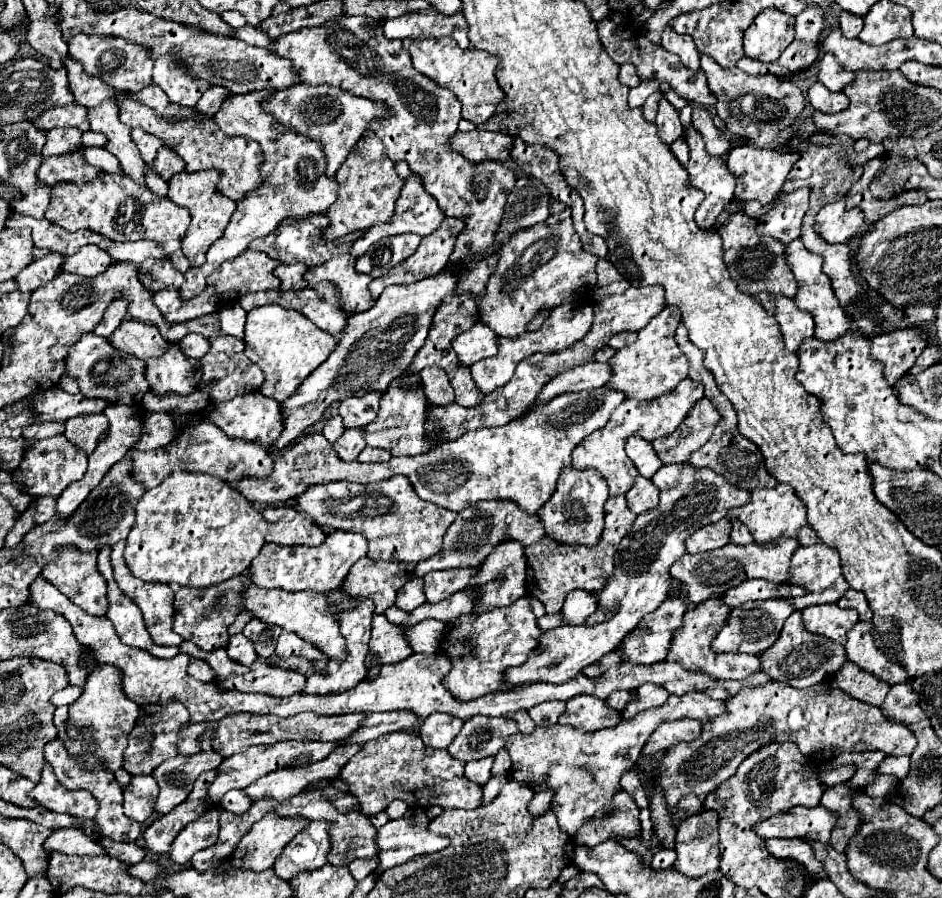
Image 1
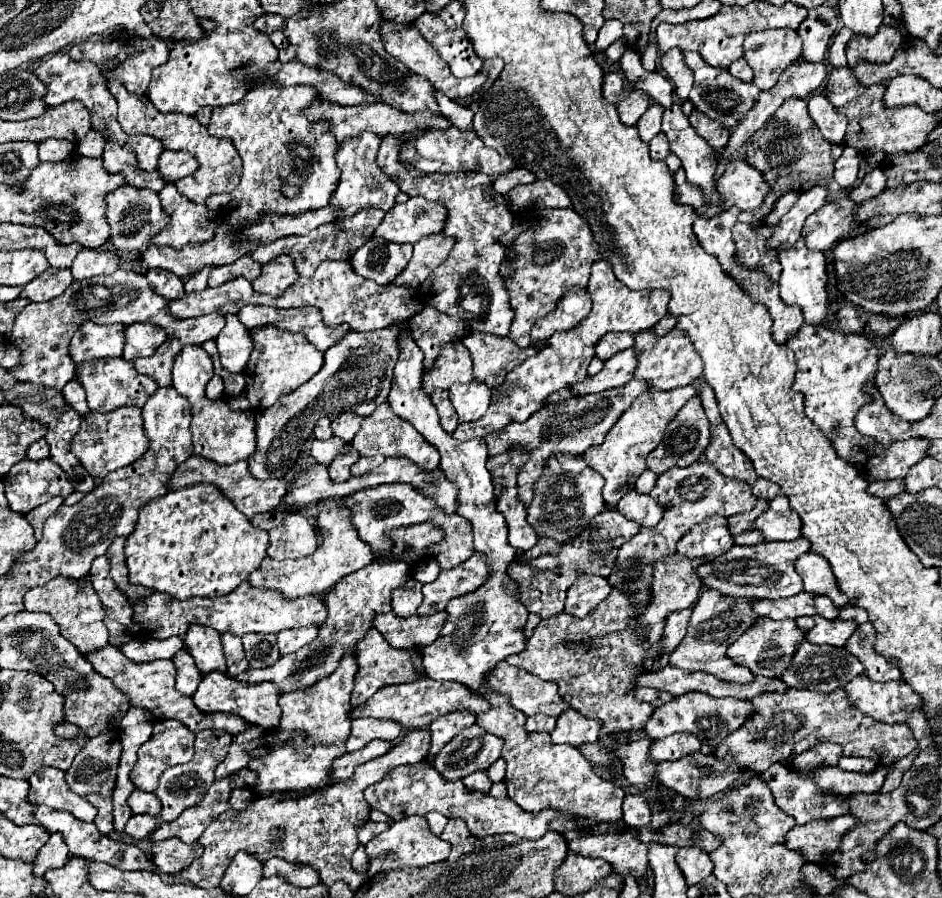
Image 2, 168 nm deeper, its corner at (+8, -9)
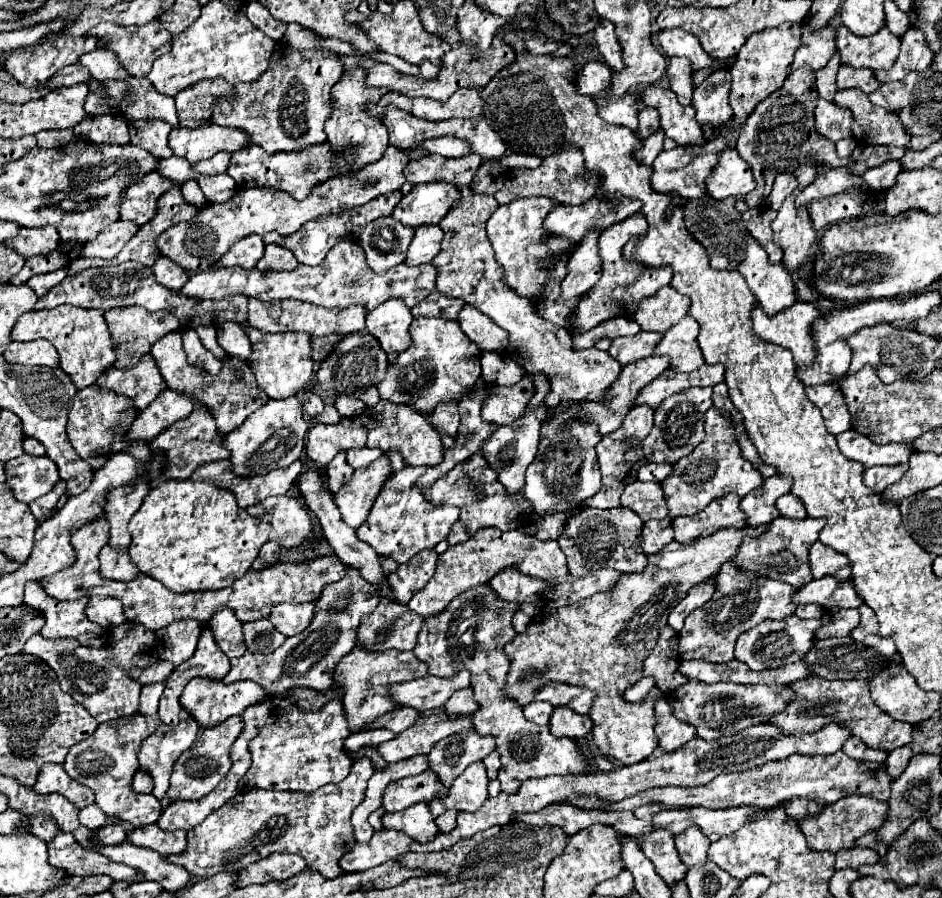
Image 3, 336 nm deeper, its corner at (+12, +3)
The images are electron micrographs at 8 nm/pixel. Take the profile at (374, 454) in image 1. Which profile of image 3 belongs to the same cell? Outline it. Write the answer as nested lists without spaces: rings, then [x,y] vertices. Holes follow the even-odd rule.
[[[354,448],[354,450],[348,450],[346,452],[346,456],[348,456],[348,464],[352,466],[352,468],[362,468],[362,466],[366,466],[366,464],[370,464],[372,460],[376,460],[376,458],[380,458],[384,452],[382,450],[378,450],[378,448]]]

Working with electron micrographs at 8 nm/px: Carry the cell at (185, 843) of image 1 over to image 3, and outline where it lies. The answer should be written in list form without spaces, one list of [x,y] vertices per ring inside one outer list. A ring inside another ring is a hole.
[[[148,824],[148,826],[140,826],[132,832],[128,832],[126,836],[132,844],[136,846],[144,846],[150,850],[156,850],[162,856],[170,856],[170,854],[180,854],[186,848],[186,832],[182,830],[174,830],[174,832],[166,832],[162,828],[158,828],[156,824]]]

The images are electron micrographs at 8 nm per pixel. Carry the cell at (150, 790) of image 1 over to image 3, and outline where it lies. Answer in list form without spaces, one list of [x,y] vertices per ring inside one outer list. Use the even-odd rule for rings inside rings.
[[[136,772],[134,780],[132,780],[132,788],[136,792],[140,792],[140,794],[150,794],[152,788],[154,788],[154,784],[152,784],[150,776],[146,776],[146,772]]]

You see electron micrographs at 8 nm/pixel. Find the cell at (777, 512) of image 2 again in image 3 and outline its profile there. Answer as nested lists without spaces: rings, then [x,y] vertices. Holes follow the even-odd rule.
[[[794,494],[780,496],[776,500],[776,508],[780,516],[786,516],[786,518],[804,518],[806,516],[806,508],[800,504],[800,500]]]

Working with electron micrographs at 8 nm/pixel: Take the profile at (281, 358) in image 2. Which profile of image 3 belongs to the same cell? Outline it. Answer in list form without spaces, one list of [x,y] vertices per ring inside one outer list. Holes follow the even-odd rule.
[[[278,332],[278,334],[260,334],[260,340],[252,338],[252,354],[246,360],[250,370],[256,376],[258,388],[262,388],[270,398],[286,398],[298,394],[314,374],[312,360],[312,336],[306,332]]]

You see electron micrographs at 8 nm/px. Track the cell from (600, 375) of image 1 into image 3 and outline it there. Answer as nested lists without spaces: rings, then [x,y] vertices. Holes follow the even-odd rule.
[[[638,332],[636,336],[628,336],[628,338],[616,338],[612,340],[612,346],[608,350],[608,354],[620,362],[620,366],[632,364],[640,358],[648,358],[652,356],[654,344],[658,344],[662,334],[658,332]]]

